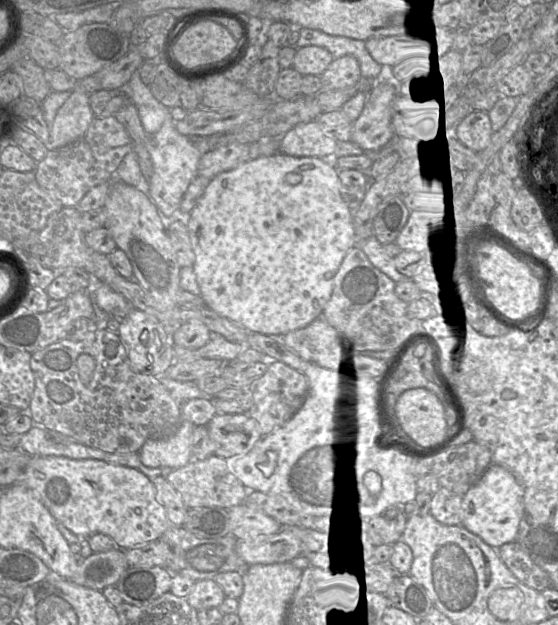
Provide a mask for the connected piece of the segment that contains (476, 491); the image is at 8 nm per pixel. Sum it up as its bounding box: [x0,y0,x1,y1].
[461,464,524,550]

